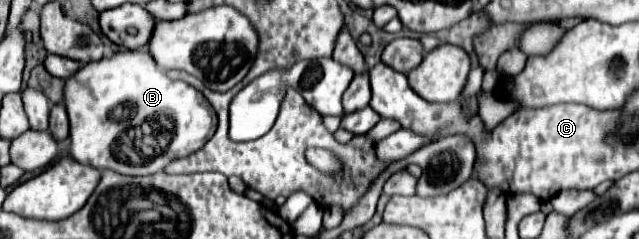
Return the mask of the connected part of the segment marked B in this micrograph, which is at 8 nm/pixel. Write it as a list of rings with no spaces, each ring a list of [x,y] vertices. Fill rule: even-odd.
[[[143,50],[115,52],[99,62],[89,62],[83,66],[83,70],[79,70],[79,74],[73,74],[69,80],[65,80],[63,102],[67,106],[71,124],[71,158],[79,164],[93,166],[97,170],[113,170],[125,176],[149,176],[163,172],[171,160],[183,158],[203,148],[217,130],[217,114],[203,92],[181,80],[171,80],[157,66],[153,56]]]

